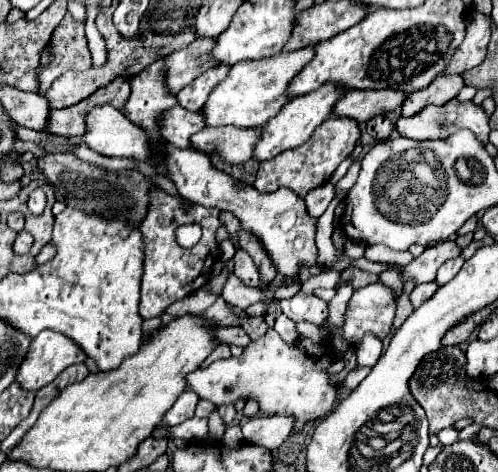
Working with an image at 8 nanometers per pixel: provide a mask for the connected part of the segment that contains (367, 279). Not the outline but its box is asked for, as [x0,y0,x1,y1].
[341,268,379,290]

